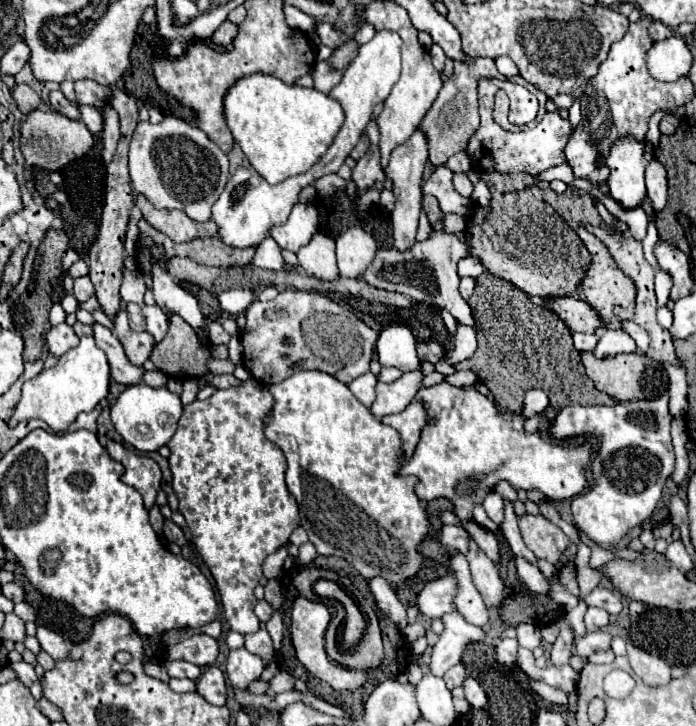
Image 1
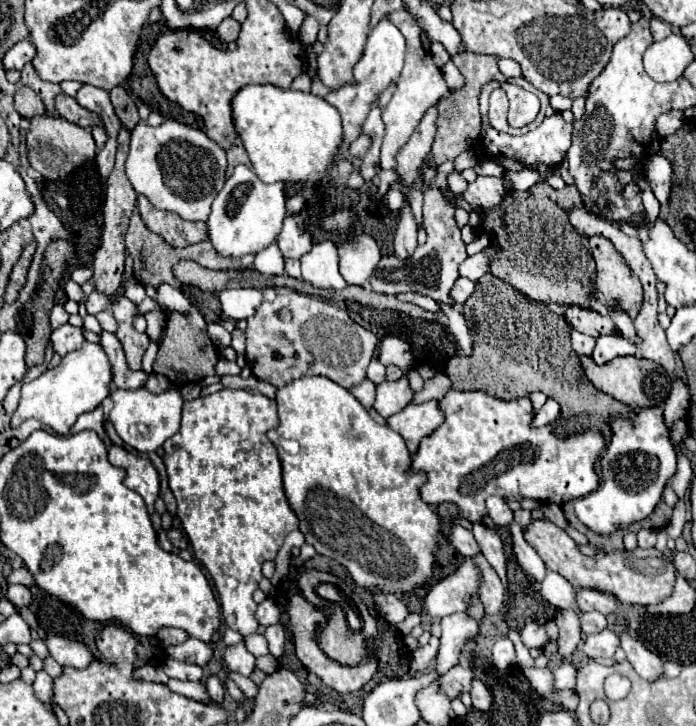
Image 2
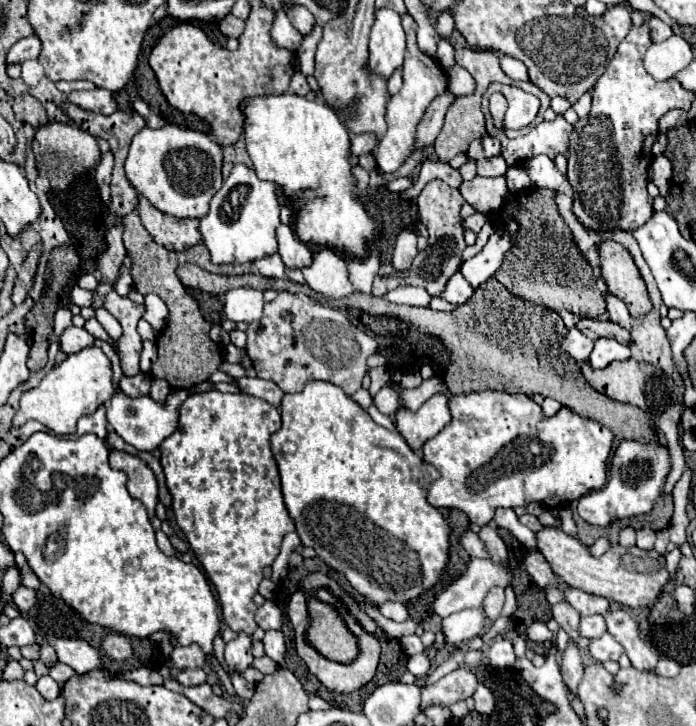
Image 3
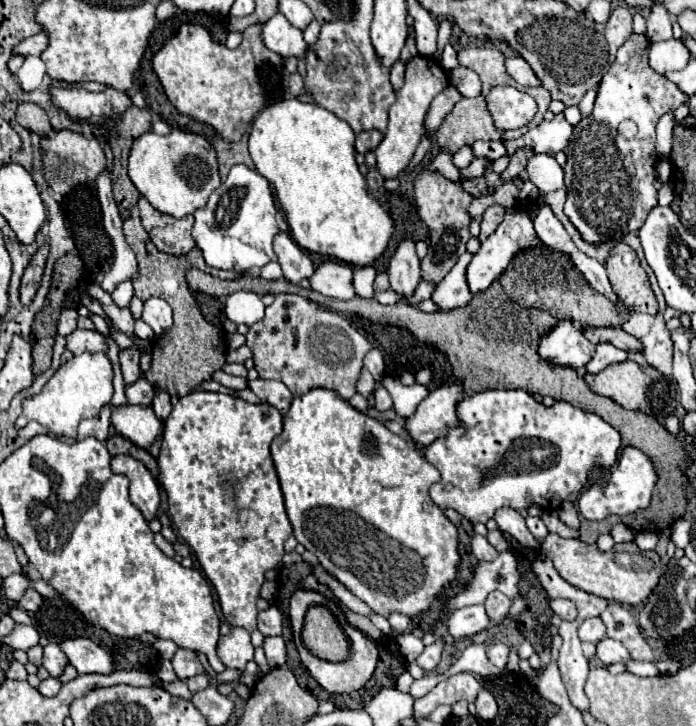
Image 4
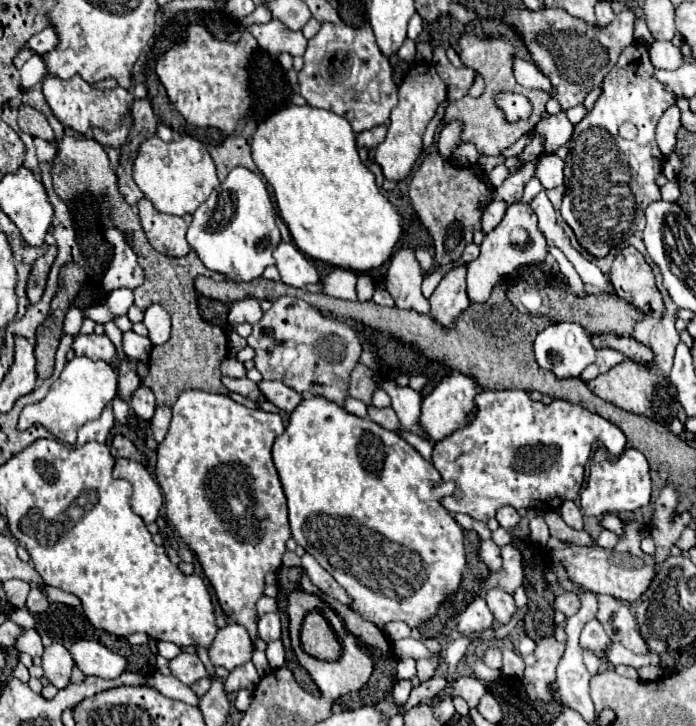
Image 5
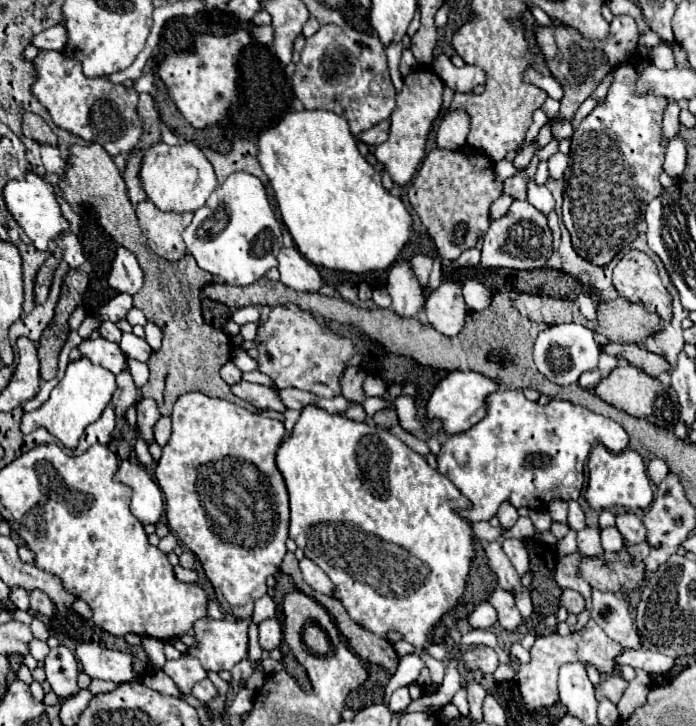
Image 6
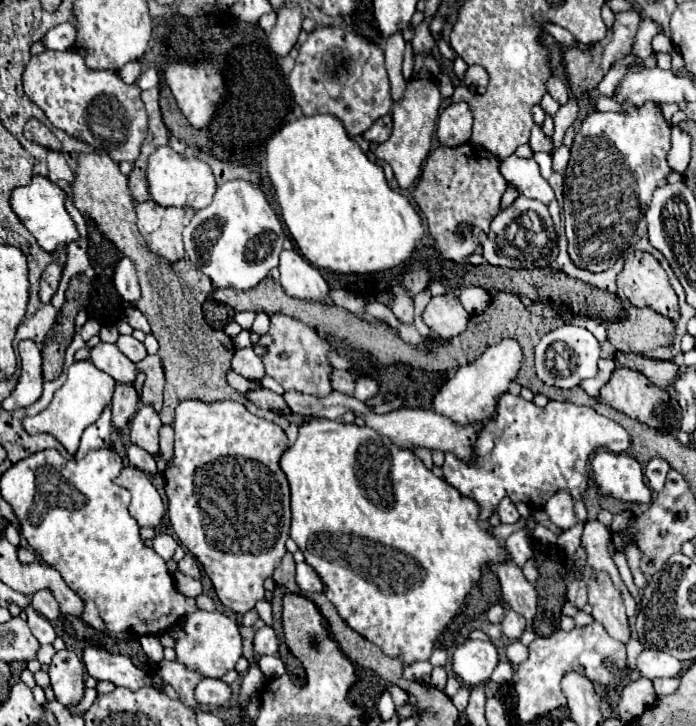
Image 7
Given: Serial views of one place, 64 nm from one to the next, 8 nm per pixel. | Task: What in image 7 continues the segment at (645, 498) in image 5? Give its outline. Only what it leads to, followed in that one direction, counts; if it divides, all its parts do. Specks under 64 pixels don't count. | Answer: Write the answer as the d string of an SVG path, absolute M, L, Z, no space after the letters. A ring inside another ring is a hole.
M602 450L592 458L592 470L594 470L594 478L596 478L602 494L610 494L618 500L636 502L636 504L650 502L650 490L644 484L644 474L642 474L642 468L636 462L636 458L632 458L628 454L612 454L612 452Z

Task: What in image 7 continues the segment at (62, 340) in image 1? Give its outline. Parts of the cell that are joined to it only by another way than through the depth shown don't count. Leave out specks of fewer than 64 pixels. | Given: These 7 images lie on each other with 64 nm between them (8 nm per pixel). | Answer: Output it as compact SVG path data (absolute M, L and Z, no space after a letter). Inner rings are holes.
M102 342L100 346L92 348L90 354L92 354L92 364L96 368L100 368L102 372L106 372L108 376L112 376L114 382L134 386L134 382L136 382L136 366L134 366L134 362L130 362L116 348L116 344Z

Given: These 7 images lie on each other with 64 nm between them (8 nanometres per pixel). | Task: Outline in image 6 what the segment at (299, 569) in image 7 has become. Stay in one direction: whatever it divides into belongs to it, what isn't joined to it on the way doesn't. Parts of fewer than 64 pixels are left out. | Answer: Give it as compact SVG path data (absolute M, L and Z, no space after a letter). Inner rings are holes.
M308 558L300 560L300 570L302 570L304 582L306 582L312 590L322 592L322 594L332 594L332 588L334 588L334 586L332 586L330 578L328 578L314 562L310 562Z

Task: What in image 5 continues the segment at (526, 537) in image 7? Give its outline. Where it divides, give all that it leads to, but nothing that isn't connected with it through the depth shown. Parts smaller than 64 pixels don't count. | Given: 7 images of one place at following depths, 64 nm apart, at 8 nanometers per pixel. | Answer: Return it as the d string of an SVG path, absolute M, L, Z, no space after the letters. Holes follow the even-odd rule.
M514 544L502 546L502 558L504 558L504 572L490 572L490 576L484 580L484 588L480 590L480 598L486 596L490 588L502 588L508 594L514 594L514 590L524 580L524 566L522 566L522 554Z

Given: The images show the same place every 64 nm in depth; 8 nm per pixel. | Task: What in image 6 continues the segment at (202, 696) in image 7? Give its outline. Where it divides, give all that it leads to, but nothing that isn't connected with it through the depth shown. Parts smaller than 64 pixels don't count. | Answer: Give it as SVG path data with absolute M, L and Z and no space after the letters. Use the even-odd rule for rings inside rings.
M204 678L204 680L200 680L200 682L194 686L192 694L194 694L198 700L202 700L202 702L210 702L210 700L214 700L214 698L218 696L218 688L216 688L208 678Z

